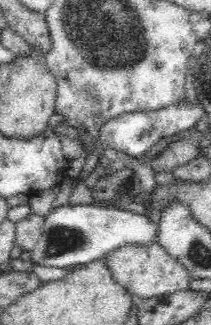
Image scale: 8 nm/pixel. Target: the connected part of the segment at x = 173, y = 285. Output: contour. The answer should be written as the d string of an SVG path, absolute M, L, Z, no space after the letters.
M158 243L147 245L121 246L105 256L106 266L113 279L134 296L135 300L173 294L175 291L189 291L190 275L173 256L170 256Z

